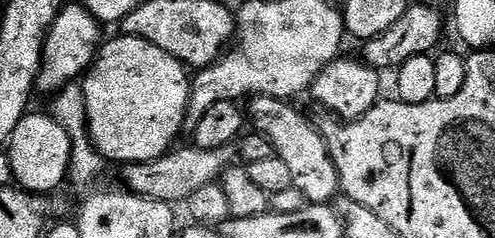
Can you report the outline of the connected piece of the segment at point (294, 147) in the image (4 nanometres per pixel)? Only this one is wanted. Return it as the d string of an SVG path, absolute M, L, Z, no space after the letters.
M256 94L250 99L249 122L254 133L265 136L273 144L275 157L280 158L293 176L293 186L302 192L311 204L331 204L340 197L339 173L329 156L327 142L319 135L319 127L310 122L290 101L274 98L268 94Z

